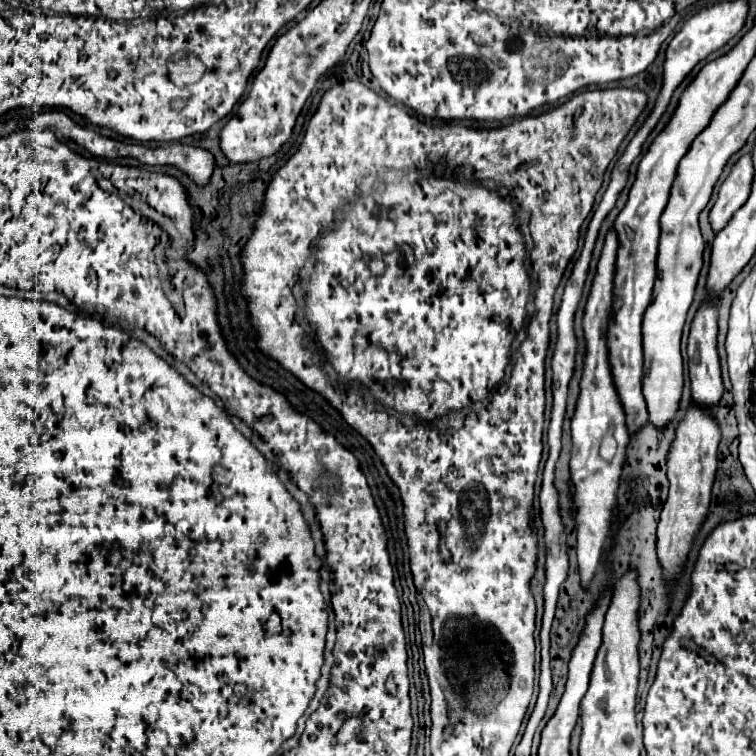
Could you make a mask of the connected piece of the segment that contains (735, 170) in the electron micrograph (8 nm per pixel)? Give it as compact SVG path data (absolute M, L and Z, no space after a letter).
M746 152L746 154L732 166L732 172L730 172L728 178L722 182L720 192L718 192L718 200L716 200L714 208L710 210L710 222L712 222L714 232L722 230L722 228L728 224L728 220L734 216L734 212L744 206L744 202L746 202L748 196L750 196L752 178L754 178L752 154Z

